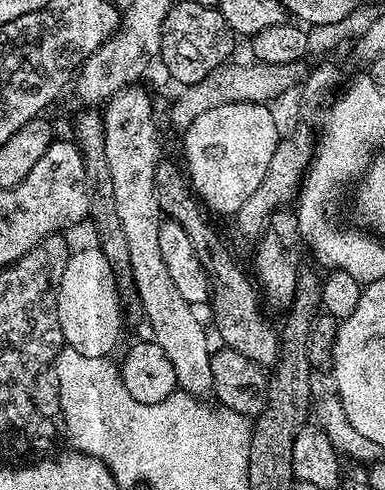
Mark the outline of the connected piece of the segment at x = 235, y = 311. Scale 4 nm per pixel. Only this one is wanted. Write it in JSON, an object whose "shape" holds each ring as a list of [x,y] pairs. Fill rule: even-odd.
{"shape":[[[162,158],[155,166],[155,198],[159,202],[162,213],[168,219],[178,223],[187,234],[188,241],[194,247],[195,258],[199,258],[199,266],[209,276],[211,305],[213,304],[213,324],[221,335],[220,343],[224,347],[235,350],[251,362],[262,366],[273,366],[277,363],[277,354],[281,350],[278,329],[261,313],[262,303],[254,281],[237,265],[235,257],[229,253],[223,237],[217,228],[208,220],[206,209],[197,199],[189,177],[182,165],[173,160]]]}

